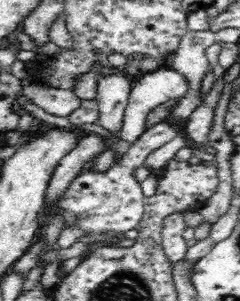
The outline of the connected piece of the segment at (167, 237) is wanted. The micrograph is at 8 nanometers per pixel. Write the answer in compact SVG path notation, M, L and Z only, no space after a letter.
M182 212L170 214L170 216L166 216L166 219L163 220L161 239L165 250L165 257L172 266L172 275L173 267L176 266L180 260L183 260L187 252L187 240L182 237L186 228L187 226L184 222Z

